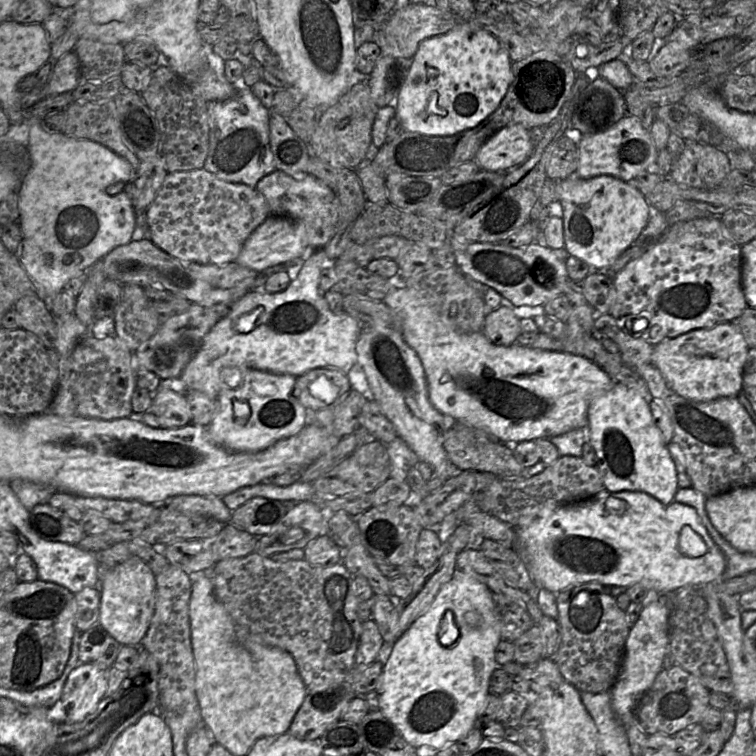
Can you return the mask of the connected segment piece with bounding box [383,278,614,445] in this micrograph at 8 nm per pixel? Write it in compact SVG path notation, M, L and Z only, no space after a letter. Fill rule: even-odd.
M396 282L383 300L401 319L401 334L418 354L426 376L432 405L461 424L483 430L504 444L537 440L564 434L587 426L590 401L613 385L612 379L589 359L562 351L549 351L517 343L500 346L490 342L483 332L463 333L449 327L441 316L441 305L417 290Z

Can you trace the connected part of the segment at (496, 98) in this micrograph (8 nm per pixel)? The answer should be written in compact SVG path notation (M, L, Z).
M460 21L446 33L423 40L398 87L395 110L404 130L450 136L472 129L500 105L513 80L508 51L490 32Z

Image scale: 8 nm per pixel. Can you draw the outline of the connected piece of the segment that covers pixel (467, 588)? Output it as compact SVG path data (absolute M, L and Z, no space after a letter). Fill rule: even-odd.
M461 570L455 571L454 577L445 583L439 592L437 593L433 602L428 606L428 608L421 614L413 624L403 633L403 635L394 643L392 653L384 665L383 671L380 675L377 688L375 689L379 695L379 710L382 714L388 718L391 723L396 727L401 736L414 748L419 748L422 746L428 746L433 750L440 750L449 744L457 743L457 741L463 739L475 726L480 726L478 723L479 714L483 709L487 697L490 694L489 685L492 673L498 667L495 660L495 650L498 643L502 640L502 620L498 608L495 604L493 593L491 590L482 582L478 581L474 577L464 573ZM447 611L452 611L454 614L455 622L459 628L460 636L454 645L446 646L442 644L439 640L441 623L444 615ZM470 611L475 611L481 616L481 625L478 627L471 626L467 622L467 613Z

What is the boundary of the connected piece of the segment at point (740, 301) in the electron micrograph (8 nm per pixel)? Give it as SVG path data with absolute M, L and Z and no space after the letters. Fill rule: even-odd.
M703 216L669 226L659 241L613 276L612 304L607 312L624 331L655 346L666 339L719 323L732 322L748 307L742 288L742 253L720 217Z

